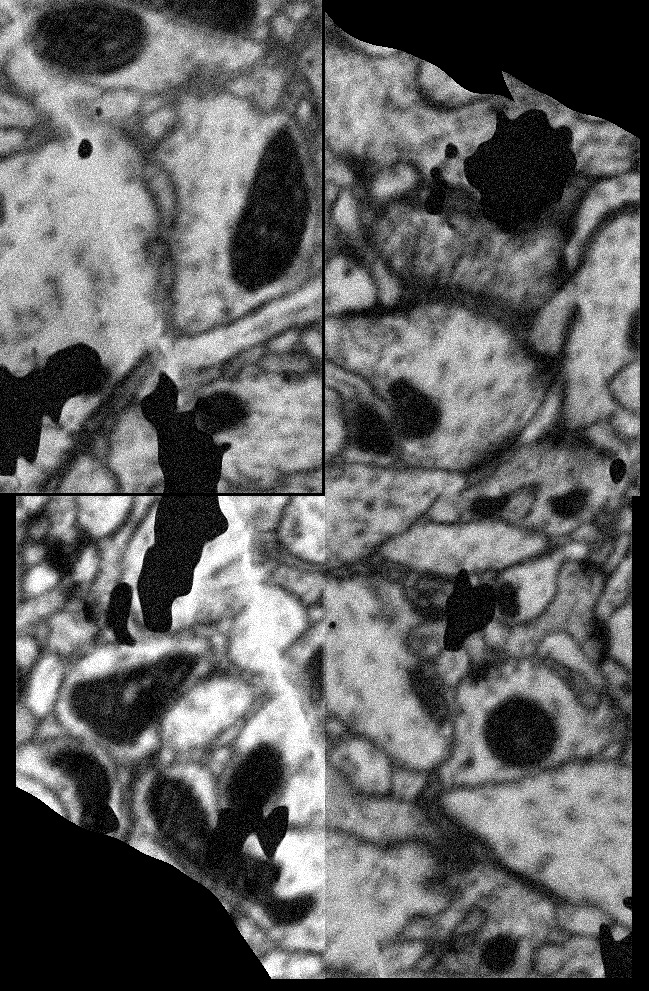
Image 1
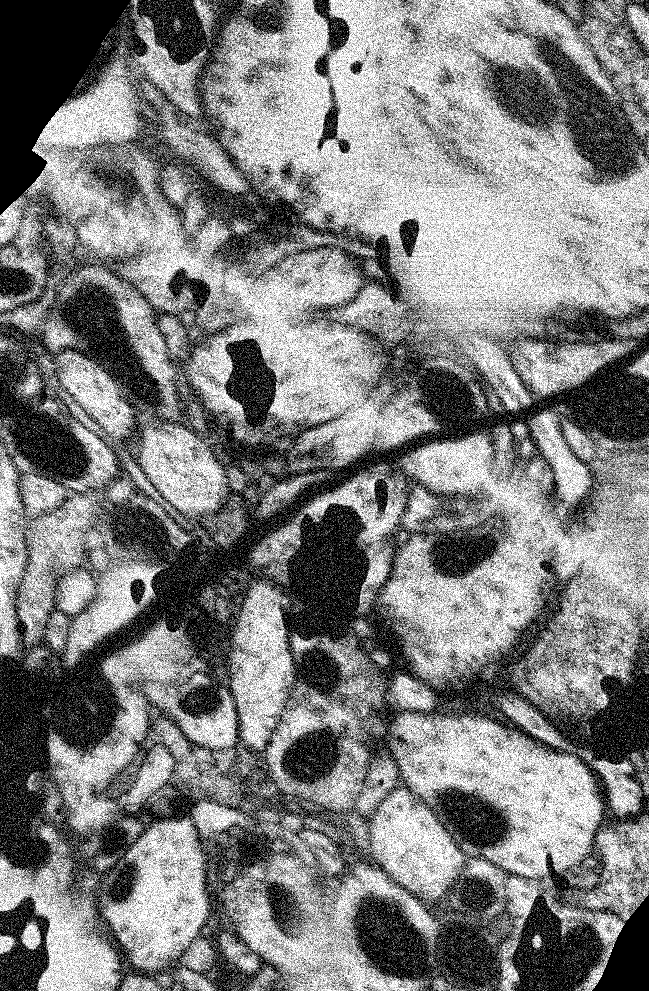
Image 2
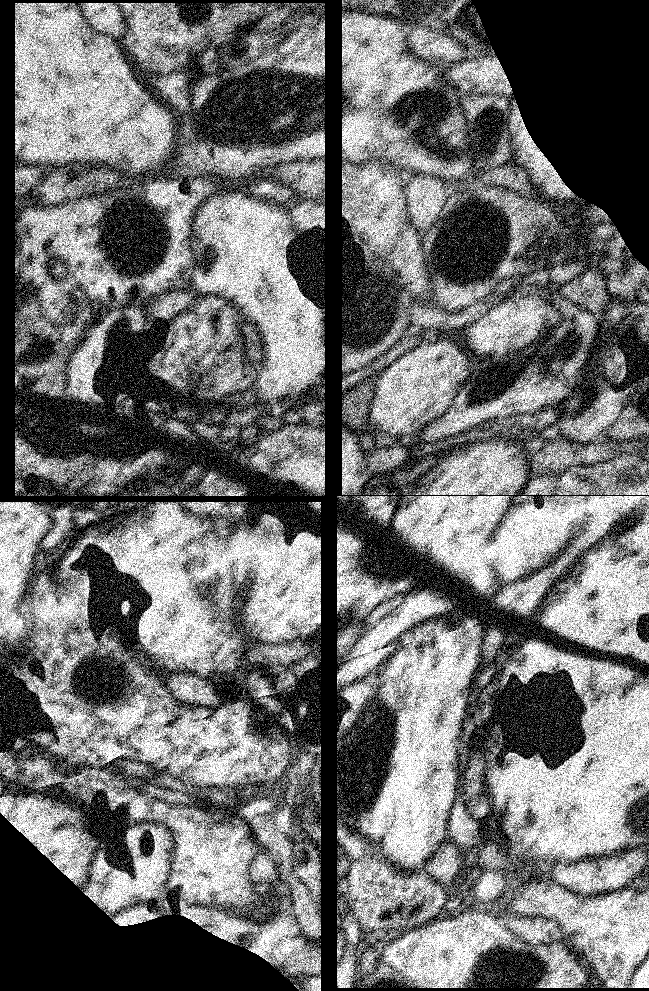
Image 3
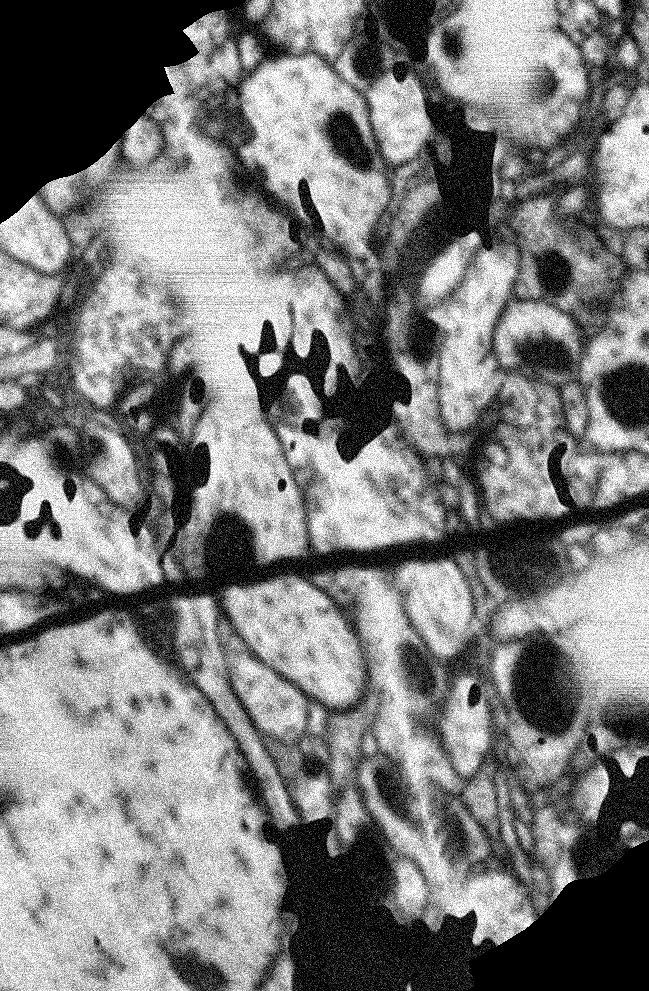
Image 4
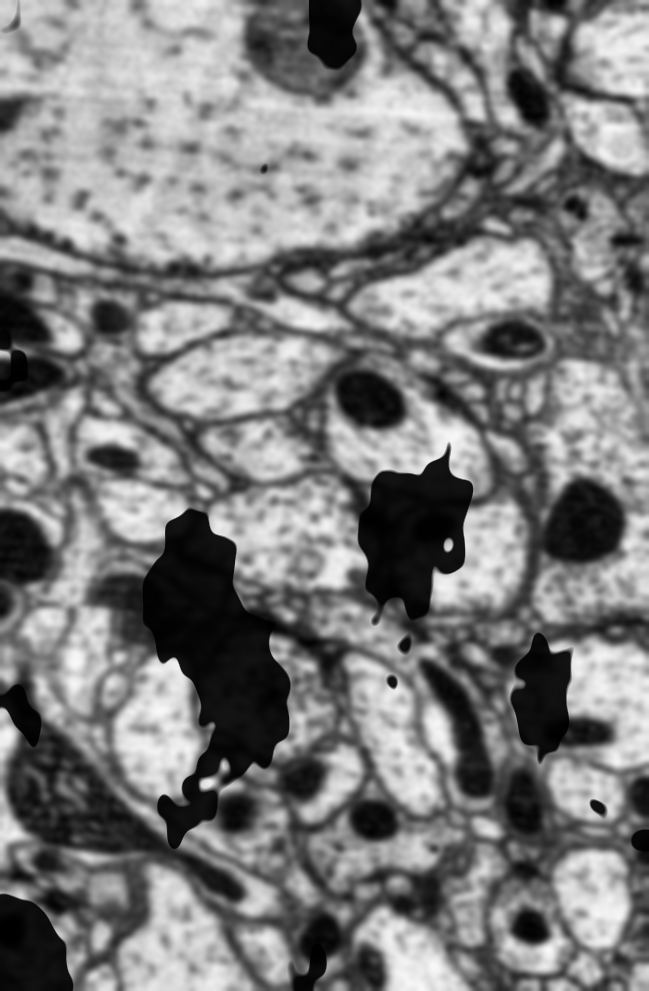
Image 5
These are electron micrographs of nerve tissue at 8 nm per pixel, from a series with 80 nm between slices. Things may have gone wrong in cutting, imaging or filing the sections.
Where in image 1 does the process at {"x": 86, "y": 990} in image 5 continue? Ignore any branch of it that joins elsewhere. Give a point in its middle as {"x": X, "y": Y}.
{"x": 579, "y": 920}

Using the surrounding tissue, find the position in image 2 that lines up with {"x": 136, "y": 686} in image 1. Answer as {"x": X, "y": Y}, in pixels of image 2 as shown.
{"x": 117, "y": 335}

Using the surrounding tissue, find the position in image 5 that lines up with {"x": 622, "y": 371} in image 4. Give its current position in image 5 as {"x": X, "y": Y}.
{"x": 256, "y": 818}

